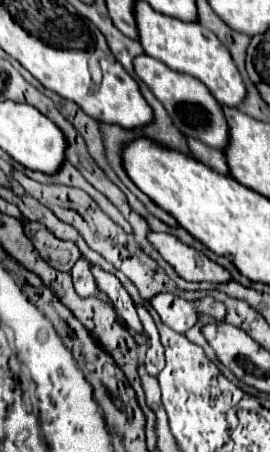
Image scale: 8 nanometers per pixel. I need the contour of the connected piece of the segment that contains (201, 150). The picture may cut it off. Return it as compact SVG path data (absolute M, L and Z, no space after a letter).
M187 139L187 141L189 141L189 149L191 149L191 153L193 153L195 159L199 159L203 165L215 169L215 171L221 173L221 175L231 175L223 151L211 149L211 147L207 147L207 145L195 141L195 139Z

